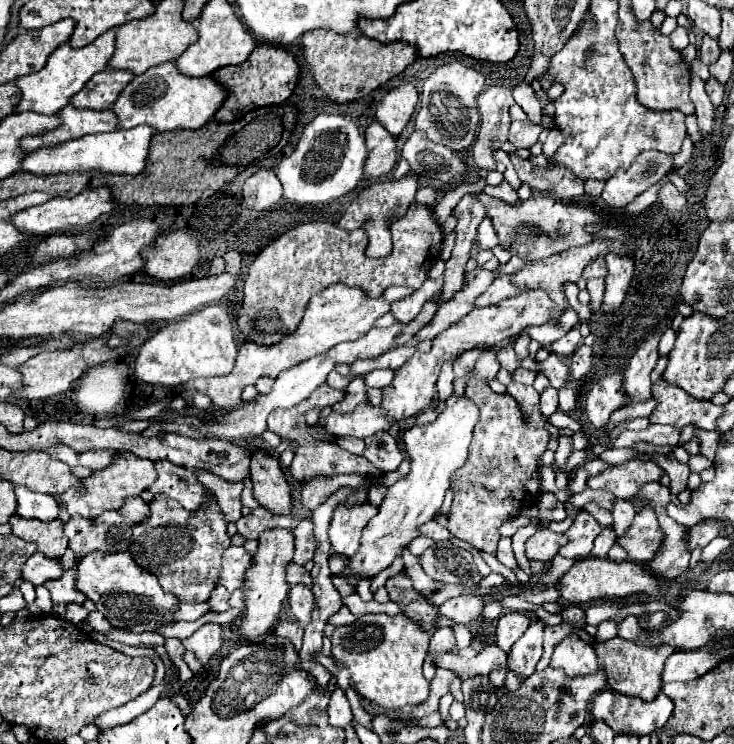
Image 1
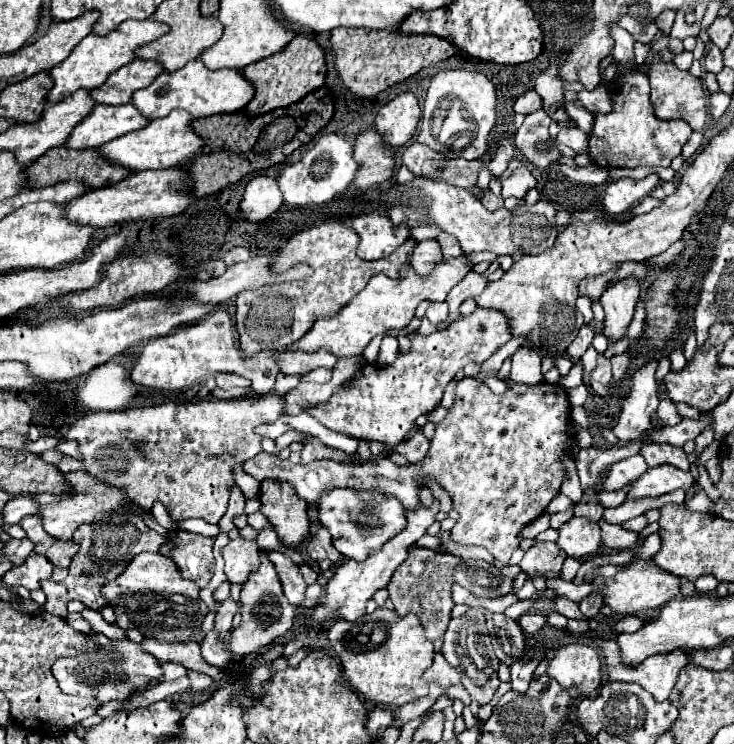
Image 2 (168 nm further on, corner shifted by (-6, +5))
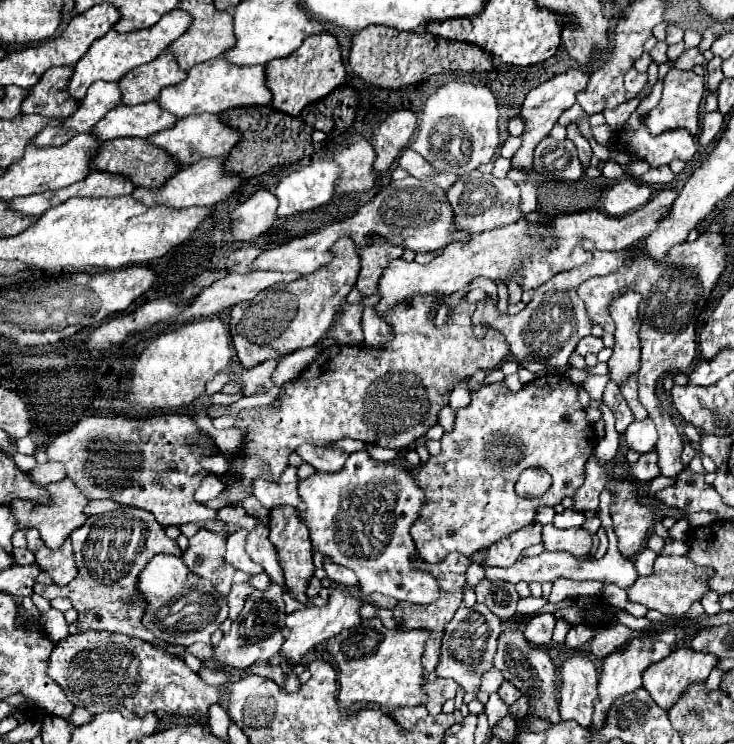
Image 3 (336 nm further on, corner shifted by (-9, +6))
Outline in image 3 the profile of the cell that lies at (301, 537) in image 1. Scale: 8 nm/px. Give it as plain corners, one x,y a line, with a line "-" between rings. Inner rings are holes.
328,556
324,558
324,570
326,570
328,578
340,586
358,586
358,578
356,578
354,570
332,562
332,558
328,558

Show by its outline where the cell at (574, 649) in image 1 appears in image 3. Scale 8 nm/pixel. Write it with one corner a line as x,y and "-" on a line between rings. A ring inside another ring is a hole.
574,654
560,666
560,716
562,720
576,720
580,726
592,724
598,668
586,654

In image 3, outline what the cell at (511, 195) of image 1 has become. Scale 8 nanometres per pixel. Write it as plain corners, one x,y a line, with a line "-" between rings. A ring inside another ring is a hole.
478,170
462,176
450,190
447,198
450,198
454,208
454,224
456,228
470,232
470,234
482,233
484,230
492,230
498,226
514,224
522,218
520,212
520,190
518,186
504,178
504,180
488,180
486,174

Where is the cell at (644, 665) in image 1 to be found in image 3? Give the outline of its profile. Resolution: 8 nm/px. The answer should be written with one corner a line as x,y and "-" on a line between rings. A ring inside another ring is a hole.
678,648
642,672
642,686
660,708
668,710
674,704
674,698
678,698
678,694
682,694
692,682
706,680
716,662
718,658
714,654

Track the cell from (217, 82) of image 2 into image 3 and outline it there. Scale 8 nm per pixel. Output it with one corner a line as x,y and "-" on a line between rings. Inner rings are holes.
222,56
206,60
202,64
194,64
188,70
184,82
162,88
158,96
158,104
174,114
176,118
184,118
190,114
220,114
228,108
244,108
244,106
262,106
272,98
270,90
264,84
264,66
234,66
226,62

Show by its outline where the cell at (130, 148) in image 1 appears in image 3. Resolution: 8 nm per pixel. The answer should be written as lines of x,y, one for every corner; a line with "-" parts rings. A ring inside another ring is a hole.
194,114
194,116
186,116
186,118
180,118
172,128
168,130
162,130
158,134
152,134
148,138
148,142
152,142
154,146
162,148
168,152
170,158
178,160
180,168
182,166
188,166
188,164
194,164
202,158
216,158
216,156
226,156
232,146
238,142
240,134
238,130
232,130
228,128
226,124
220,122
220,118
214,114

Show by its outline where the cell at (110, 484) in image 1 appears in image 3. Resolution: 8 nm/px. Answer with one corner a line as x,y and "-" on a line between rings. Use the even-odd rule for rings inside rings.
64,478
64,480
56,482
56,484
48,484
46,488
48,488
48,492
52,496
50,504
44,506
44,504
32,504
28,500
18,500
18,502
12,502
10,506
14,508
14,514
18,514
18,528
20,530
26,530
28,526
34,526
40,532
40,536
42,536
42,540
44,540
46,546
58,548
58,546
64,544
64,540
76,528
80,528
80,526
86,524
88,516
84,514
84,508
90,502
90,498
86,498
82,494
82,490
76,486
76,482
72,478

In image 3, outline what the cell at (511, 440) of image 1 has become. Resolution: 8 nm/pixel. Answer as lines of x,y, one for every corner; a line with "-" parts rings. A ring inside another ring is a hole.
562,374
540,376
522,386
518,392
510,392
504,384
482,384
470,394
472,402
456,412
454,428
442,436
442,452
438,456
430,456
428,462
410,468
410,476
416,480
426,498
420,516
412,526
414,544
426,562
442,562
450,552
466,556
476,554
478,550
532,526
540,506
556,506
562,498
574,496
576,488
584,482
586,458
594,450
596,434
586,420
582,404
578,402
576,384
-
526,468
544,468
552,476
552,484
544,496
534,500
516,496
514,484

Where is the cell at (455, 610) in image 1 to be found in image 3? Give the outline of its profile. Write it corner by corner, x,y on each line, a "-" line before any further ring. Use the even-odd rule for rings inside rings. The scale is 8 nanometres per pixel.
506,622
504,630
498,638
498,650
494,656
494,668
498,668
506,680
514,682
522,692
530,694
530,714
550,720
552,724
558,724
560,712
558,712
558,698
556,698
556,666
552,664
552,660
548,658
548,654
544,650
540,650
538,646
534,646
532,642
526,640
526,636
520,630
520,624
516,622

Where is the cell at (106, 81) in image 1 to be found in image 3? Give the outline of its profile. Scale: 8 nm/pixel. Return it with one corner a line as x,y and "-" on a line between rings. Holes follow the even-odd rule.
162,52
154,62
148,62
146,66
138,66
130,70
124,78
120,78
120,94
124,104
142,104
156,100
160,90
170,84
178,84
186,78
186,72
182,72
172,56
172,52

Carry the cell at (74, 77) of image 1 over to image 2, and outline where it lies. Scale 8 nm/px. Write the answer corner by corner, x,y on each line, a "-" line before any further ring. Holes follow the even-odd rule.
127,19
123,25
119,25
119,29
111,31
109,35
95,35
89,33
73,51
71,55
59,63
57,67
51,69
51,77
55,79
53,89
47,95
47,103
55,105
59,101
63,101
65,97
69,97
71,93
75,93
77,89
95,89
101,87
107,77
111,73
115,73
117,69
121,69
123,65
131,63
135,59
135,49
143,47
159,37
163,37
169,31
169,27
165,23
159,23
155,19
147,19
147,21
135,21
135,19

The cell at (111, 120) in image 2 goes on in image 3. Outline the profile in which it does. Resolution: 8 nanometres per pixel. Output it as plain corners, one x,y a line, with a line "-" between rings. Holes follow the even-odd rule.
146,102
136,106
118,104
106,118
102,118
94,128
92,136
100,140
112,140
112,138
138,137
148,138
164,128
170,128
176,122
176,118
162,110
158,102

